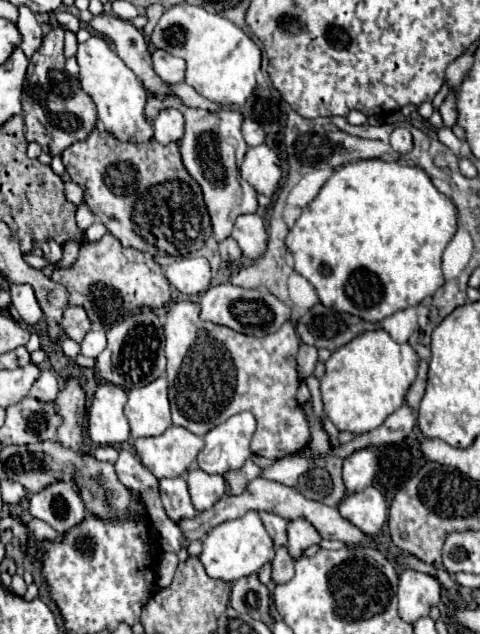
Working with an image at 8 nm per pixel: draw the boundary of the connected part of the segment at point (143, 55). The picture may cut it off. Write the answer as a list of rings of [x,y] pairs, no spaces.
[[[96,16],[90,22],[90,26],[100,34],[106,34],[116,44],[118,56],[142,80],[144,88],[148,88],[154,94],[170,94],[170,90],[164,86],[164,82],[160,80],[160,76],[156,76],[152,68],[148,42],[144,40],[142,30],[116,16]]]

